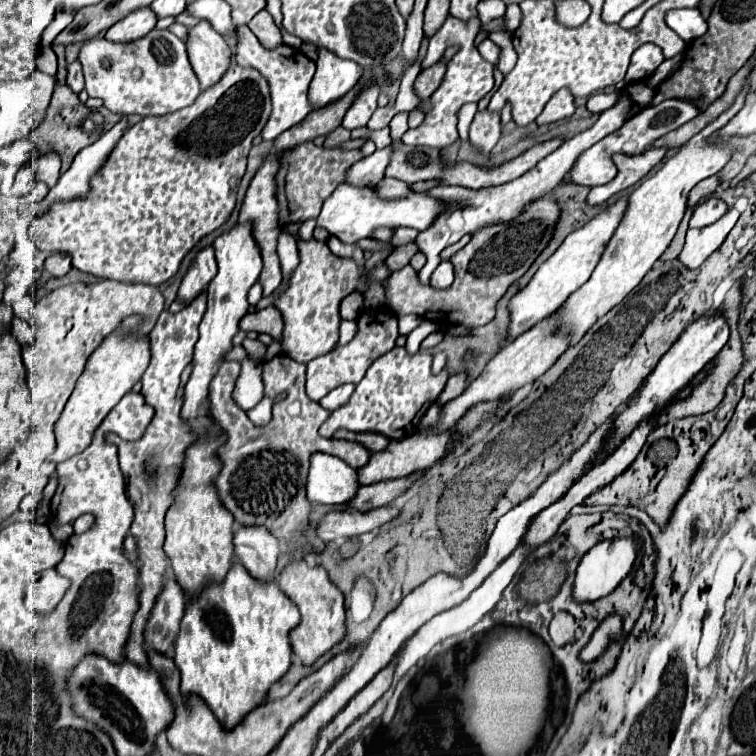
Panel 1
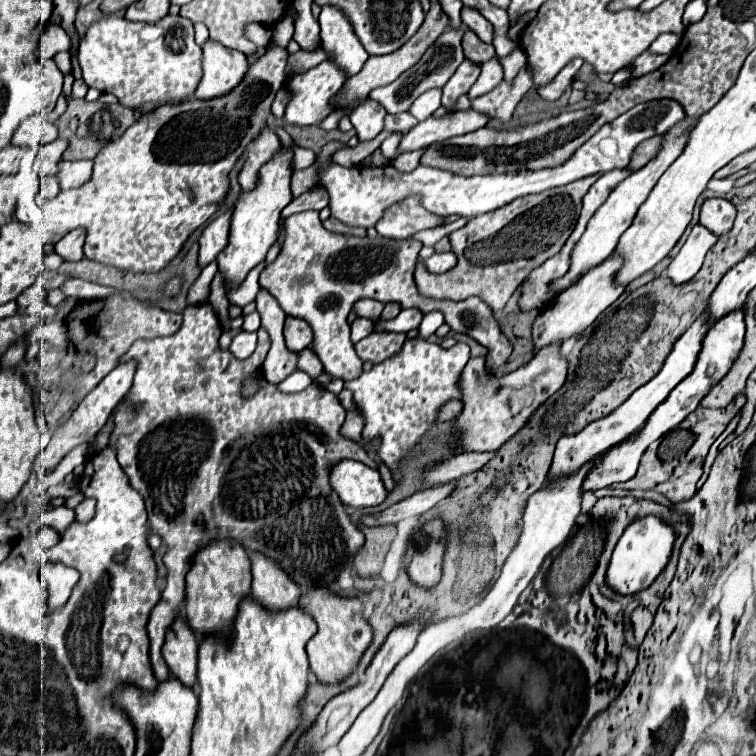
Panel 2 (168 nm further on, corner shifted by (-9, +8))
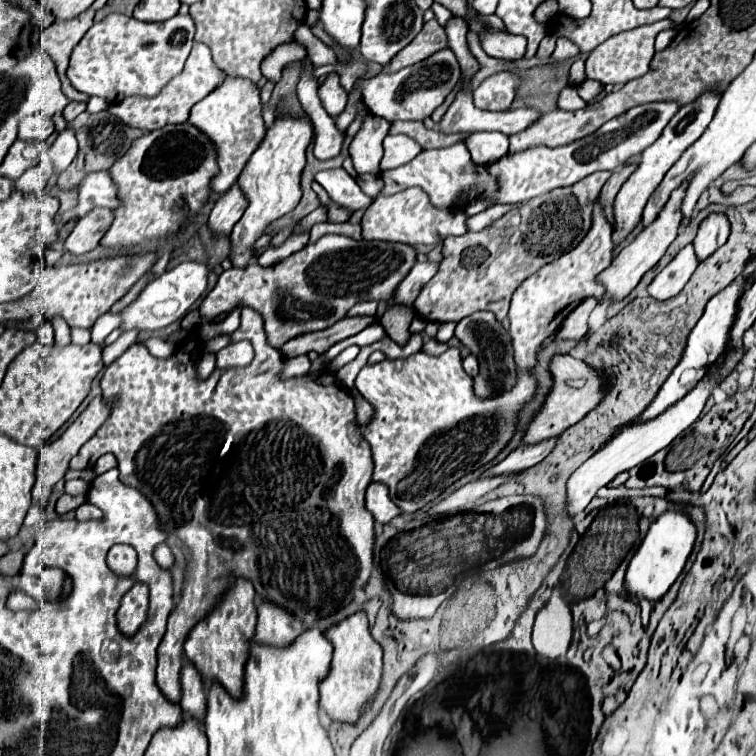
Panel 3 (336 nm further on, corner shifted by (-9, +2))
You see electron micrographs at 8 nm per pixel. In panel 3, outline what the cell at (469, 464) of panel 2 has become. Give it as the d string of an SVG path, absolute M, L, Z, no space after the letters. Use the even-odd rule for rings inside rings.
M555 438L551 440L545 440L545 442L539 442L539 444L525 444L525 446L519 446L515 448L513 452L507 454L507 458L503 458L499 464L483 470L483 476L503 476L503 474L513 474L513 472L519 472L523 468L529 468L529 466L535 466L537 462L541 462L555 446Z

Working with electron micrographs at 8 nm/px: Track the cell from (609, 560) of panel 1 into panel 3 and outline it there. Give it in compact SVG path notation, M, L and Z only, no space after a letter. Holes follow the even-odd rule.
M677 510L663 512L649 526L643 542L631 556L631 562L625 572L625 592L633 594L637 598L647 598L651 602L659 600L681 574L681 570L693 550L695 536L697 536L697 530L691 524L689 516L685 516L683 512L677 512Z

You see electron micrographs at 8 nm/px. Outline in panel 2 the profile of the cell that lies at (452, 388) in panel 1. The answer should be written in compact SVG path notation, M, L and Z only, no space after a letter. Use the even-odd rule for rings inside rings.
M549 344L541 348L531 362L521 366L519 370L497 378L487 374L483 358L469 358L461 376L463 388L463 412L457 418L455 426L463 434L461 450L475 452L495 452L505 442L509 442L533 416L533 412L549 400L555 392L563 388L567 382L567 360L561 358L561 344Z

